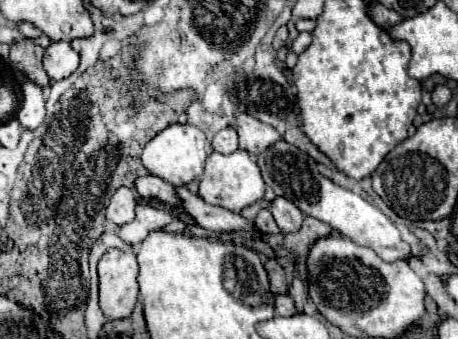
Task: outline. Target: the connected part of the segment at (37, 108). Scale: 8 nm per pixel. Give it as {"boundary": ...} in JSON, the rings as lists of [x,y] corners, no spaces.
{"boundary":[[[19,76],[21,90],[23,90],[23,106],[17,112],[17,120],[25,130],[35,130],[45,120],[45,98],[43,90],[29,82],[25,76]]]}

